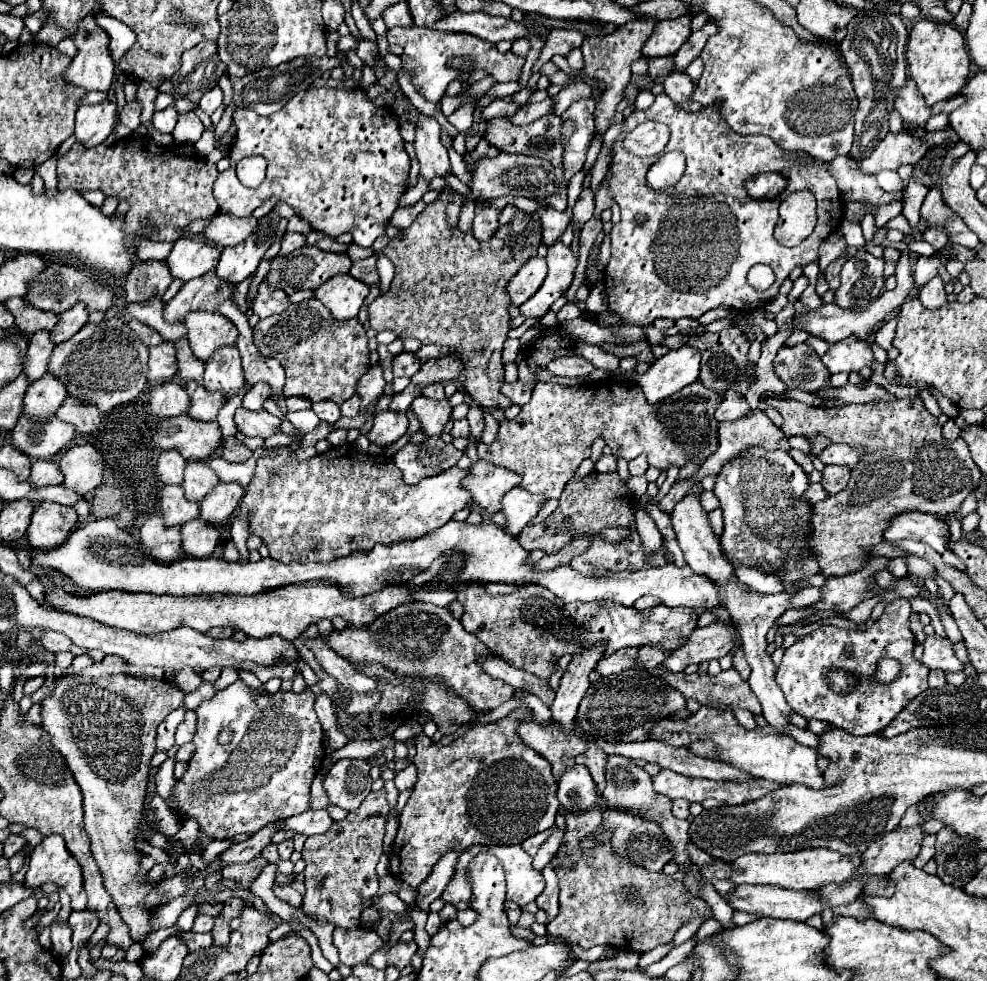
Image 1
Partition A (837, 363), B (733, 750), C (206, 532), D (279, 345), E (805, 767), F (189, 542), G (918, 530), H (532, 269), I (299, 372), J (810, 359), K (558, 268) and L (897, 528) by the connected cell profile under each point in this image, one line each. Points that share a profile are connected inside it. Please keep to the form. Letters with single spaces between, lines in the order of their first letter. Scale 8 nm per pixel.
A
B E
C F
D I
G L
H
J
K

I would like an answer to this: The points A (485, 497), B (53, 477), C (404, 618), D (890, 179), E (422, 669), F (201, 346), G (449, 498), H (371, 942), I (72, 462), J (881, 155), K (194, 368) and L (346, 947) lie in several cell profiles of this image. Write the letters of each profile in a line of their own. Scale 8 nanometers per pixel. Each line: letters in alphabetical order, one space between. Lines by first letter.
A
B
C E
D
F
G
H L
I
J
K

